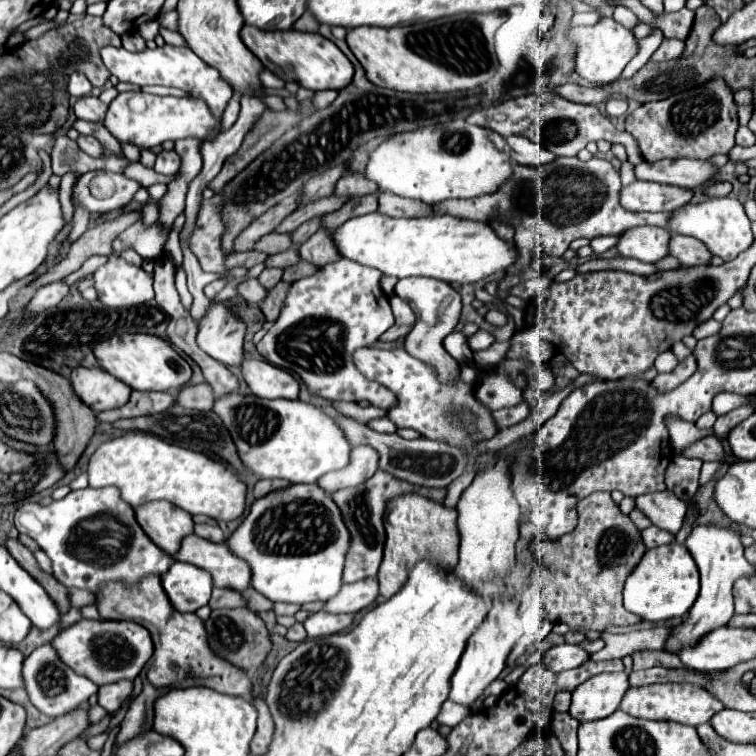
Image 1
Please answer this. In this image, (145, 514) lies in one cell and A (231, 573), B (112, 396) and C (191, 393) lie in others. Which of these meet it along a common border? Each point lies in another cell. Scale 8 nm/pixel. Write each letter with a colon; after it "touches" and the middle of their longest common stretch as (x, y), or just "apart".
A: touches (180, 543)
B: apart
C: apart

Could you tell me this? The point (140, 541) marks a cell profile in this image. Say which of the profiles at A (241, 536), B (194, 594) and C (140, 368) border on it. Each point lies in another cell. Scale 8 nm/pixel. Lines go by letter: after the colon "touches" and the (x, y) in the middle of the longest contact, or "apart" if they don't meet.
A: apart
B: touches (168, 569)
C: apart

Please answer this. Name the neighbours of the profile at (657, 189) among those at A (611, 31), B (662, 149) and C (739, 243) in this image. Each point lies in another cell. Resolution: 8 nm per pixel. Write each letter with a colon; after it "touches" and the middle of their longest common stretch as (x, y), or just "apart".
A: apart
B: apart
C: touches (680, 207)

